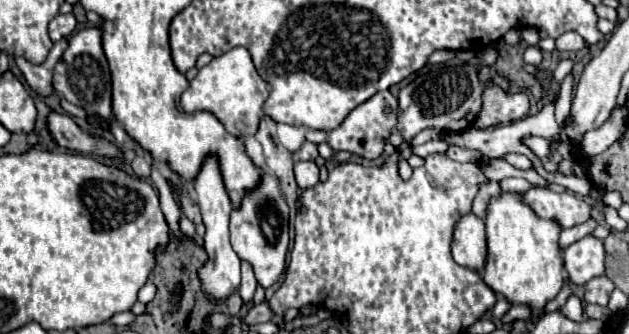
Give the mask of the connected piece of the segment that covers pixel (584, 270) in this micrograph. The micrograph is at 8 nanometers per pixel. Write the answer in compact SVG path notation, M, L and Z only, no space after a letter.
M585 236L563 250L565 270L573 284L587 284L605 272L605 248L595 236Z

